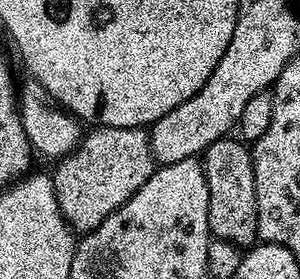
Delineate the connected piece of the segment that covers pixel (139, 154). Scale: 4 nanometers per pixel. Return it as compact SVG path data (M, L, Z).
M97 126L89 131L92 132L89 135L87 132L81 138L75 151L59 160L55 164L56 171L51 172L60 212L64 214L64 220L68 226L76 233L87 233L93 231L98 225L102 225L102 221L106 221L110 213L114 213L123 203L130 201L130 197L134 197L134 193L138 193L138 189L146 185L146 181L154 174L158 166L152 155L152 140L145 128Z

